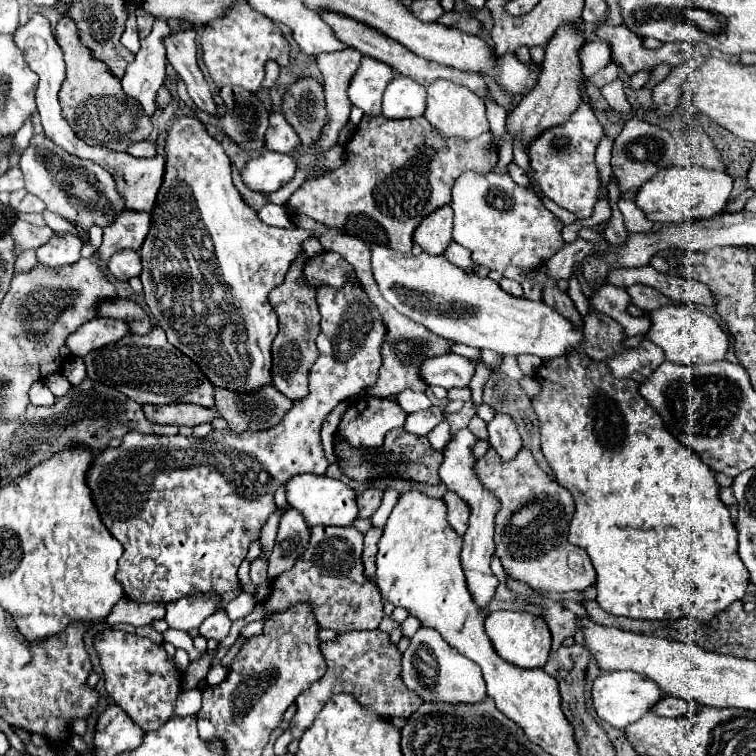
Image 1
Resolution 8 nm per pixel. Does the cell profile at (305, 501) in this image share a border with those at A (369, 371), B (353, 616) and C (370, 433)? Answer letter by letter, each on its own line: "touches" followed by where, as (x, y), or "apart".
A: touches (303, 473)
B: touches (331, 525)
C: apart

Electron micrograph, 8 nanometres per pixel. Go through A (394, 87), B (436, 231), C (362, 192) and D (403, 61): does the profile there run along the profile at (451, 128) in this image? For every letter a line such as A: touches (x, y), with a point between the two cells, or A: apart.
A: touches (426, 101)
B: apart
C: touches (451, 137)
D: touches (460, 85)

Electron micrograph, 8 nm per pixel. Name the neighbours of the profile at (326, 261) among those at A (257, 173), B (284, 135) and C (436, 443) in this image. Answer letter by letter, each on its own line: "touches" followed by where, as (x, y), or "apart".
A: apart
B: apart
C: apart

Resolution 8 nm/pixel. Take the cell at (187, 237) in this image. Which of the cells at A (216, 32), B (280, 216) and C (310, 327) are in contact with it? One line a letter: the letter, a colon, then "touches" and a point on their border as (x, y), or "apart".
A: apart
B: touches (272, 225)
C: touches (277, 316)

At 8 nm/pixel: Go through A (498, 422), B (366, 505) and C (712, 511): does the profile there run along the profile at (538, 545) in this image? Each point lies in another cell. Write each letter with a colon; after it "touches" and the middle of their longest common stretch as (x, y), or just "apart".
A: touches (505, 459)
B: apart
C: touches (569, 525)

